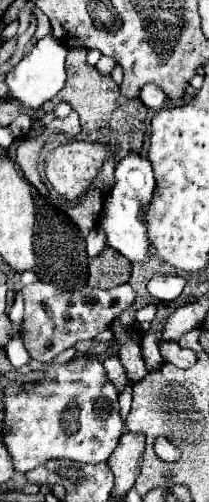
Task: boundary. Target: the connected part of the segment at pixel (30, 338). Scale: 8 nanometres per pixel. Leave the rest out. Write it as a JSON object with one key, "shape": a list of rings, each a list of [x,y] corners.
{"shape":[[[36,282],[22,288],[24,296],[24,346],[30,356],[42,364],[52,362],[62,350],[74,346],[80,340],[92,340],[100,332],[108,330],[116,316],[134,302],[134,290],[130,284],[116,286],[112,290],[88,288],[88,290],[62,290],[50,282]]]}

